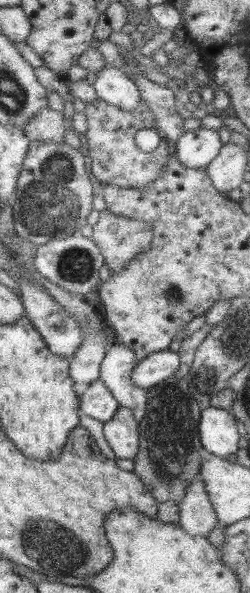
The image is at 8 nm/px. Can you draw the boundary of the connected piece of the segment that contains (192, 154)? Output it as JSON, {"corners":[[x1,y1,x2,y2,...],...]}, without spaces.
{"corners":[[198,128,181,136,177,143,176,155,189,168,207,169,221,154,223,147,217,131]]}

